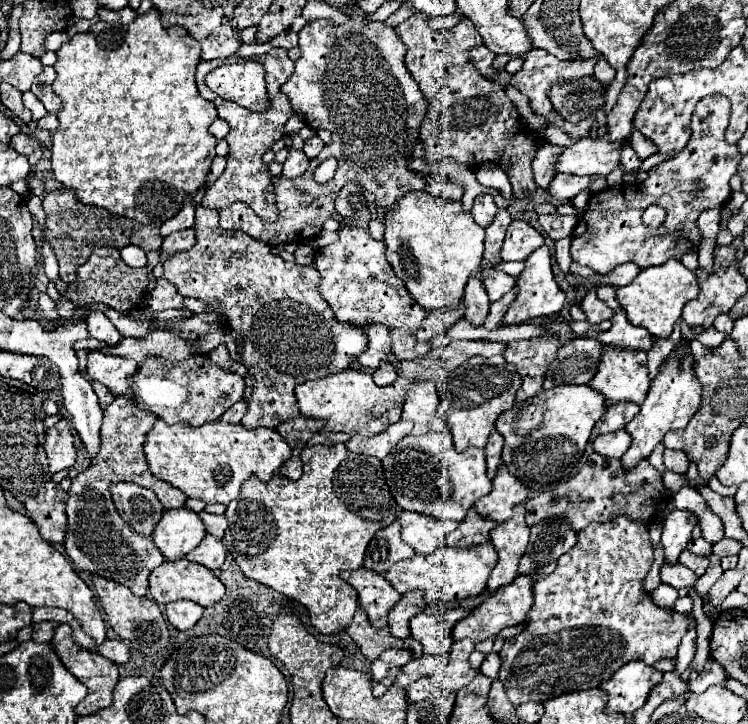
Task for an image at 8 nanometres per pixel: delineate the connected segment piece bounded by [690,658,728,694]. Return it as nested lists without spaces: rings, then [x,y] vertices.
[[[708,660],[706,666],[702,668],[702,672],[698,674],[698,678],[694,682],[690,682],[690,690],[692,692],[704,692],[708,686],[712,684],[724,684],[728,680],[728,674],[724,672],[724,668],[716,662],[716,660]]]

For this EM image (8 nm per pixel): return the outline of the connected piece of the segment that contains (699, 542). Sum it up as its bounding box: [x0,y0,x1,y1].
[688,538,712,558]

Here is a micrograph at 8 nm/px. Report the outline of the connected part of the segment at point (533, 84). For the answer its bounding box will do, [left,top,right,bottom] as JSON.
[512,48,598,138]

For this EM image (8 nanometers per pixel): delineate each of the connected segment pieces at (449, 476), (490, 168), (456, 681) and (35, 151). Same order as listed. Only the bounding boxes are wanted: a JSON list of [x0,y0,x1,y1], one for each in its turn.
[[382,430,492,520],[476,162,512,200],[434,638,478,692],[10,132,42,166]]

